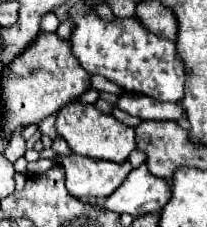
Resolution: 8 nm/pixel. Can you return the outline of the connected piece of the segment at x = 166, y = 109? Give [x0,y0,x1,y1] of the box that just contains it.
[117,93,185,121]

